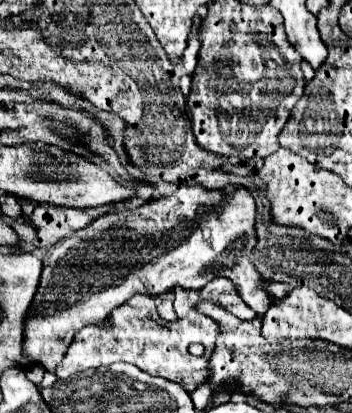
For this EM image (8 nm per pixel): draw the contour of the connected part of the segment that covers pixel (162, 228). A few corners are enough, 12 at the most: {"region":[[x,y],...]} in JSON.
{"region":[[181,185],[43,253],[25,355],[133,293],[233,279],[265,313],[247,187]]}

